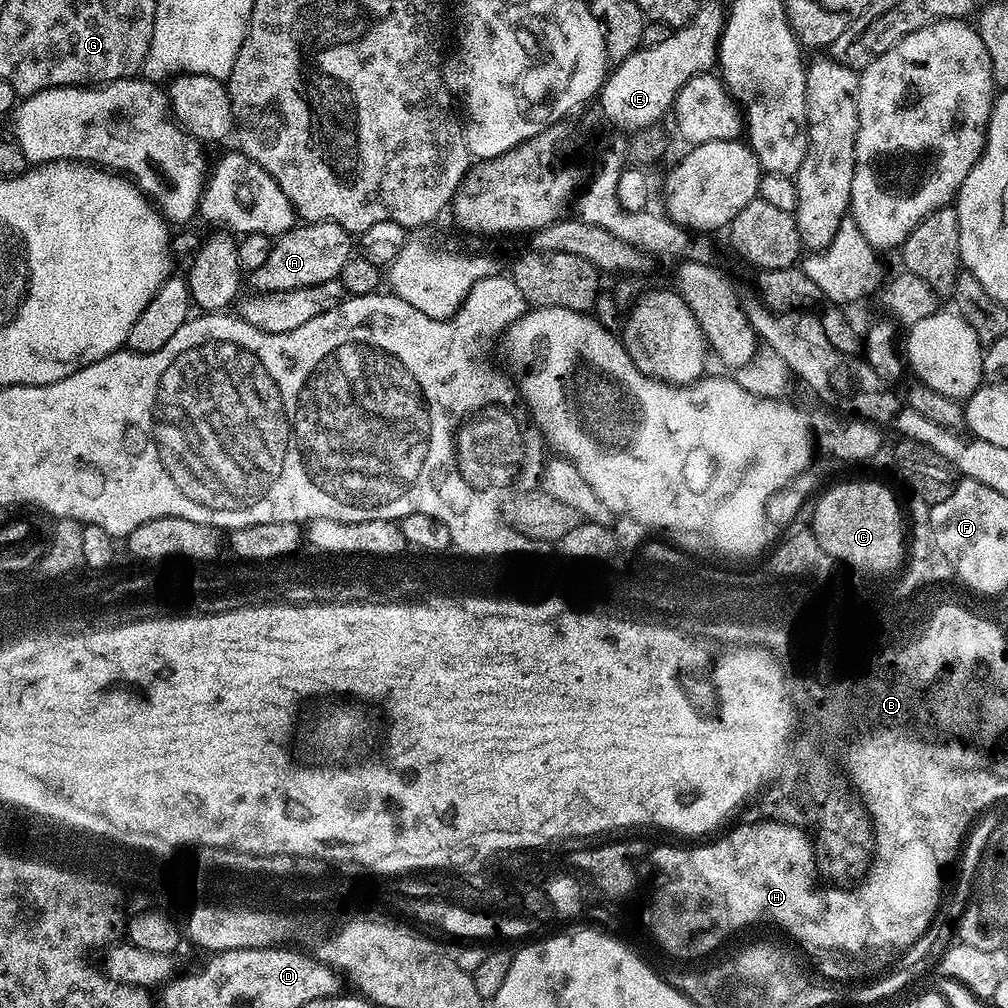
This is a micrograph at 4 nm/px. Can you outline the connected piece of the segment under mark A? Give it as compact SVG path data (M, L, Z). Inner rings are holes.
M314 220L301 223L290 232L275 237L270 255L263 266L250 274L251 291L277 292L298 290L302 286L318 286L318 282L330 282L339 277L342 266L354 254L354 236L342 226L329 220Z

